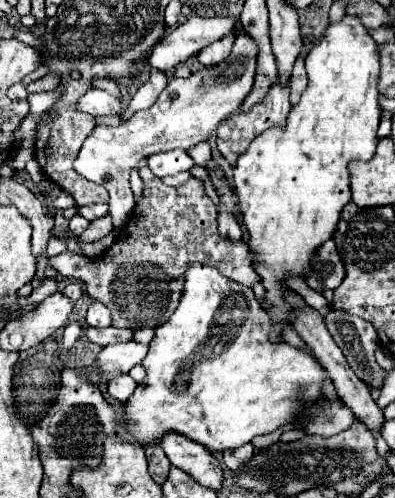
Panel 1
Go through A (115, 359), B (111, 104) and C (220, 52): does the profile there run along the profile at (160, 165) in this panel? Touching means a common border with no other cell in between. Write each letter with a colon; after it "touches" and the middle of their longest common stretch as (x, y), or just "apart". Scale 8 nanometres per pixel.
A: apart
B: apart
C: apart

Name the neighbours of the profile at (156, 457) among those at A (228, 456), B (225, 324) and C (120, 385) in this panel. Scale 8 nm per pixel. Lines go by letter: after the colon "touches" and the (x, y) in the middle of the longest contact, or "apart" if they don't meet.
A: apart
B: touches (150, 444)
C: apart

